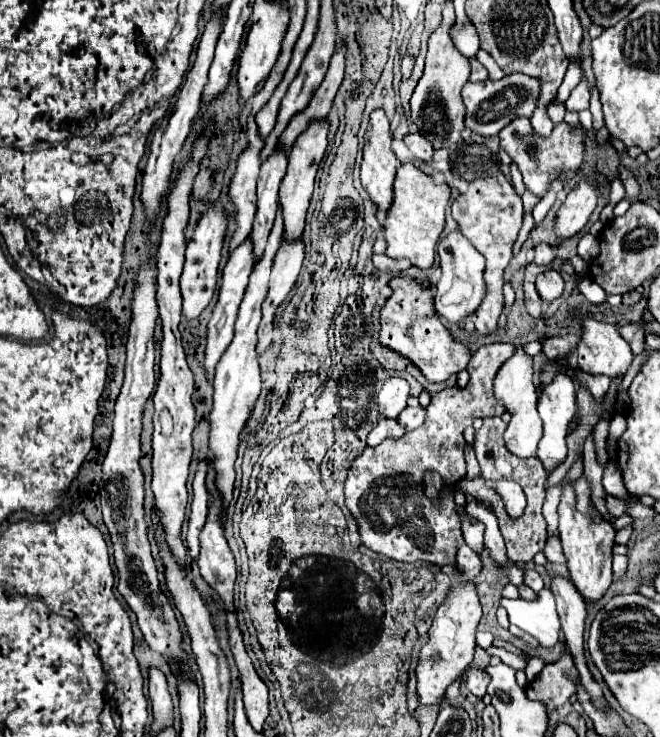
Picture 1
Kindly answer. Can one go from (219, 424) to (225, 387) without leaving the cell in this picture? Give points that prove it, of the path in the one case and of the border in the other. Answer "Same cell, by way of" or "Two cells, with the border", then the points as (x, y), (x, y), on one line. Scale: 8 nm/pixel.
Same cell, by way of (226, 406)

